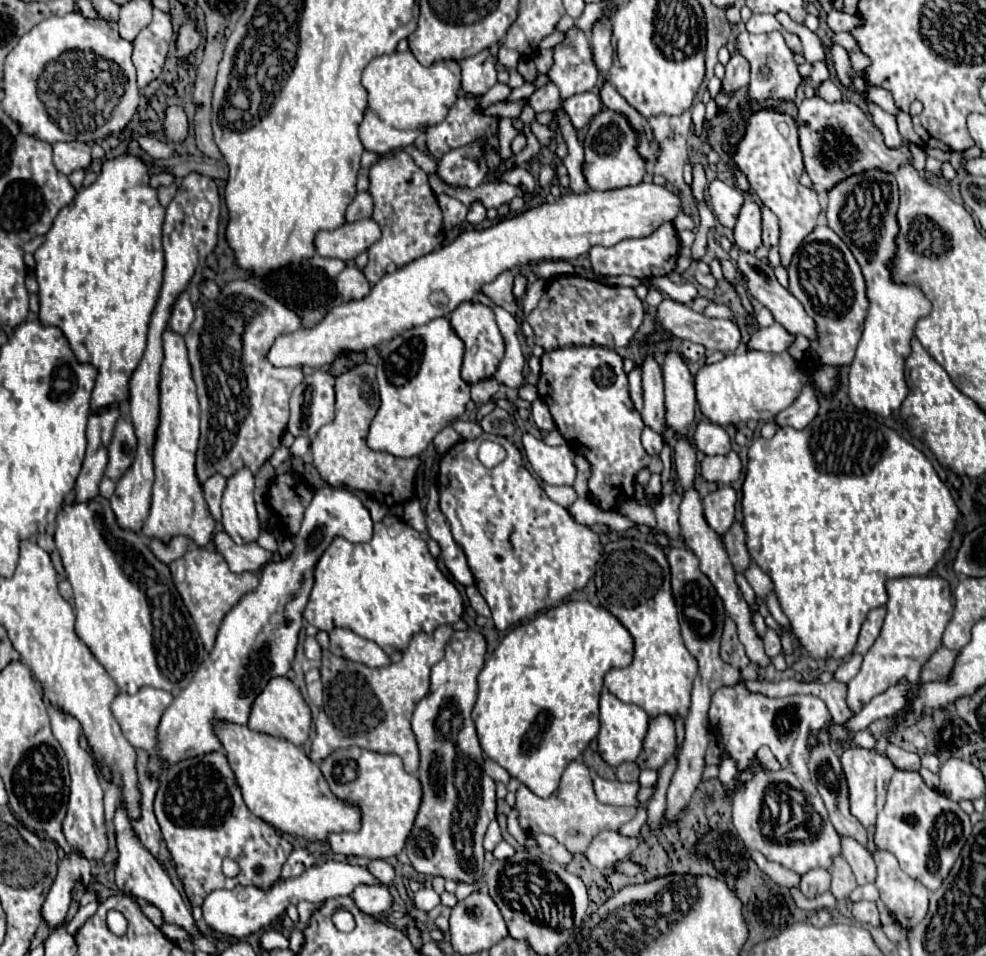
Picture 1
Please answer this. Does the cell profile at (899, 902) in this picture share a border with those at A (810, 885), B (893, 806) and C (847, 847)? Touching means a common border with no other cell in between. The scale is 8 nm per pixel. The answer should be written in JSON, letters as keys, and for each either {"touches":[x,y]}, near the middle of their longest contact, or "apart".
{"A":"apart","B":{"touches":[907,873]},"C":{"touches":[875,868]}}

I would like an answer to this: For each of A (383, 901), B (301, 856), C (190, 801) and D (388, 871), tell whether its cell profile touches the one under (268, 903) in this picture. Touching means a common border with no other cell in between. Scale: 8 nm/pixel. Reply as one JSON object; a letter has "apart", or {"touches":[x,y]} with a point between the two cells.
{"A":{"touches":[365,884]},"B":{"touches":[297,875]},"C":{"touches":[238,886]},"D":{"touches":[372,873]}}

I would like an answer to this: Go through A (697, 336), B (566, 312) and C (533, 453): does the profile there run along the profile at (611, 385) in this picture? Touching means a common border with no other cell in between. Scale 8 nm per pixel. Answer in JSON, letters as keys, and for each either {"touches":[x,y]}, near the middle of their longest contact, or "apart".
{"A":"apart","B":{"touches":[583,345]},"C":{"touches":[571,449]}}

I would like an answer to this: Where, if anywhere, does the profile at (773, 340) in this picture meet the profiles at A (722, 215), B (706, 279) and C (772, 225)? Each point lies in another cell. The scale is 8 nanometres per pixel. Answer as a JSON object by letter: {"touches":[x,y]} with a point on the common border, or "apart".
{"A":"apart","B":"apart","C":"apart"}

